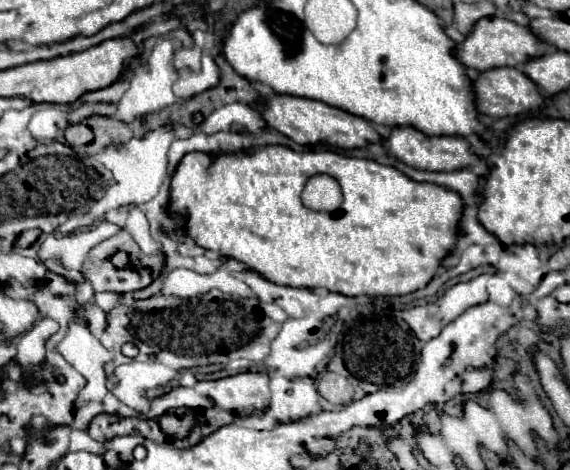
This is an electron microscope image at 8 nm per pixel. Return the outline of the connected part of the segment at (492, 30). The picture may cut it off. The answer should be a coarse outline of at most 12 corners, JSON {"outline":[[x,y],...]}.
{"outline":[[482,17],[454,57],[468,69],[516,67],[542,55],[526,27]]}

